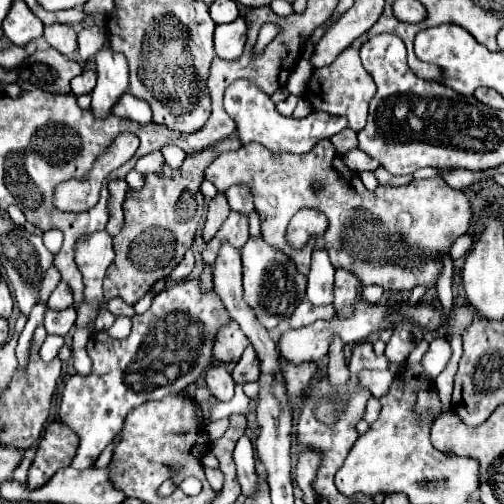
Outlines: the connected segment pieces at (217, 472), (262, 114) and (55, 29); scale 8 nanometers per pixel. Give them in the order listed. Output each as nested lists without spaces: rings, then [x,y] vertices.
[[[203,467],[205,469],[205,475],[207,475],[207,479],[209,479],[209,485],[213,487],[213,491],[215,493],[219,493],[223,486],[223,473],[221,473],[221,469],[209,469],[209,467]]]
[[[237,79],[225,91],[225,111],[237,125],[237,135],[241,143],[261,143],[273,153],[307,153],[315,147],[317,141],[329,139],[347,127],[347,119],[339,119],[335,115],[327,115],[325,111],[311,111],[303,119],[283,117],[277,111],[277,105],[271,101],[267,93],[263,93],[253,81]]]
[[[53,23],[45,27],[45,39],[53,49],[57,49],[67,57],[73,55],[73,51],[77,49],[77,33],[63,23]]]

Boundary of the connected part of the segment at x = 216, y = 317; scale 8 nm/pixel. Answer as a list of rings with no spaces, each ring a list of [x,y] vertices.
[[[191,279],[155,295],[149,311],[133,317],[133,331],[127,339],[117,341],[107,333],[91,333],[87,353],[93,361],[93,373],[87,377],[73,375],[67,381],[59,411],[59,419],[79,437],[79,449],[71,465],[75,469],[91,467],[121,431],[131,409],[195,383],[201,371],[213,363],[211,343],[227,319],[223,303],[215,303],[215,293],[201,293],[199,281]]]

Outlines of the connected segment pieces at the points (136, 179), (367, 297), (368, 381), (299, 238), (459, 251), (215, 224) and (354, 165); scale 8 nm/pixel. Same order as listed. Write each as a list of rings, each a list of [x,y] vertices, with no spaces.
[[[131,171],[129,175],[127,175],[127,197],[129,197],[129,193],[131,191],[139,191],[141,187],[143,187],[143,183],[145,183],[145,179],[143,179],[145,175],[143,173],[137,173],[137,171]]]
[[[369,285],[363,287],[361,295],[368,304],[376,304],[380,301],[383,293],[384,289],[382,287],[378,285]]]
[[[363,369],[359,371],[359,383],[369,389],[373,393],[375,399],[381,399],[387,393],[387,387],[393,381],[393,373],[391,371],[371,371],[371,369]]]
[[[301,209],[287,225],[287,243],[293,249],[303,249],[313,237],[327,231],[327,217],[315,209]]]
[[[461,235],[453,243],[453,247],[451,247],[451,259],[459,259],[459,257],[467,255],[467,251],[471,249],[471,245],[473,245],[473,235]]]
[[[219,193],[215,199],[211,199],[209,207],[207,207],[207,221],[203,227],[203,241],[211,241],[213,235],[219,231],[219,227],[225,223],[227,215],[229,215],[229,207],[227,207],[227,199],[223,199],[223,193]]]
[[[355,148],[343,156],[346,165],[352,170],[361,173],[363,171],[375,171],[379,166],[379,162],[369,157],[362,150]]]

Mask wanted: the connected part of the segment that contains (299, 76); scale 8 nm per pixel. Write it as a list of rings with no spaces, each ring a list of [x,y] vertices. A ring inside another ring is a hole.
[[[301,59],[297,63],[297,67],[293,69],[289,81],[287,81],[287,89],[293,93],[293,95],[303,95],[305,89],[307,89],[307,83],[313,75],[313,63],[309,59]]]

